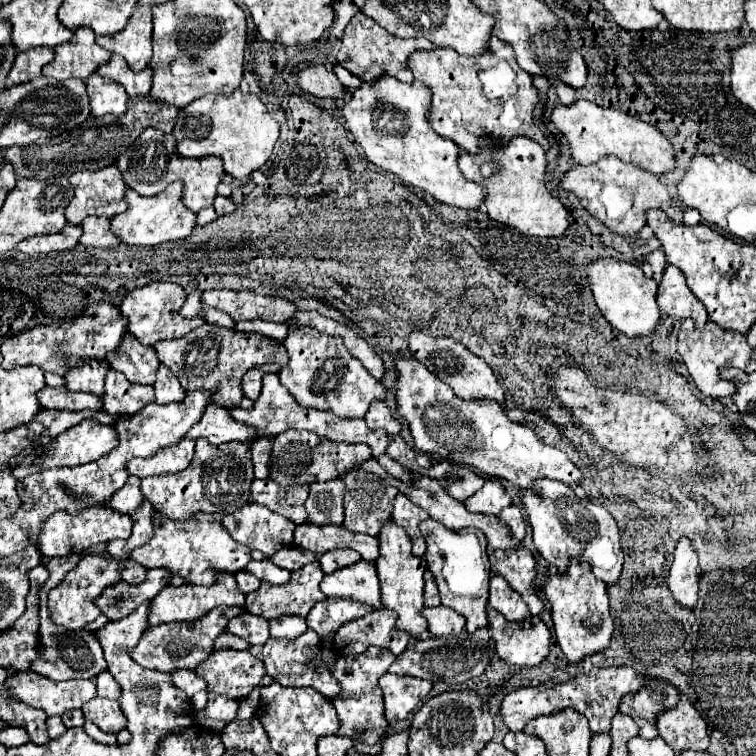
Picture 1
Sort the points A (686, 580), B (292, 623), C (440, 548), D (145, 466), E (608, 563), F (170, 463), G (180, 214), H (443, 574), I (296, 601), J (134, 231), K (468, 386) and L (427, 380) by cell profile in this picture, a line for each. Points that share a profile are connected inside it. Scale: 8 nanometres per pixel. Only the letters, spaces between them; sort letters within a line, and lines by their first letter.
A
B
C H
D F
E
G J
I
K
L

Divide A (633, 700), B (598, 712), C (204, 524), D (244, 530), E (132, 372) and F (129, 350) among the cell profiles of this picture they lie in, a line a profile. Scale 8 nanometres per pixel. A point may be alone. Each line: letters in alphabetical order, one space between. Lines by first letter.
A
B
C
D
E F

